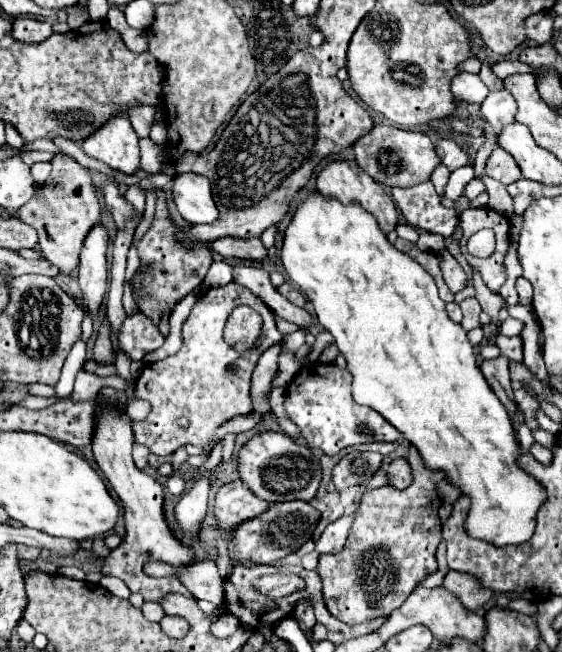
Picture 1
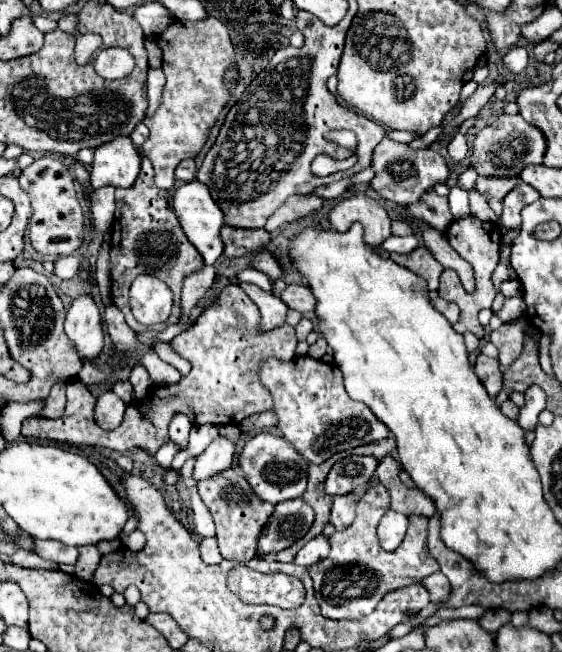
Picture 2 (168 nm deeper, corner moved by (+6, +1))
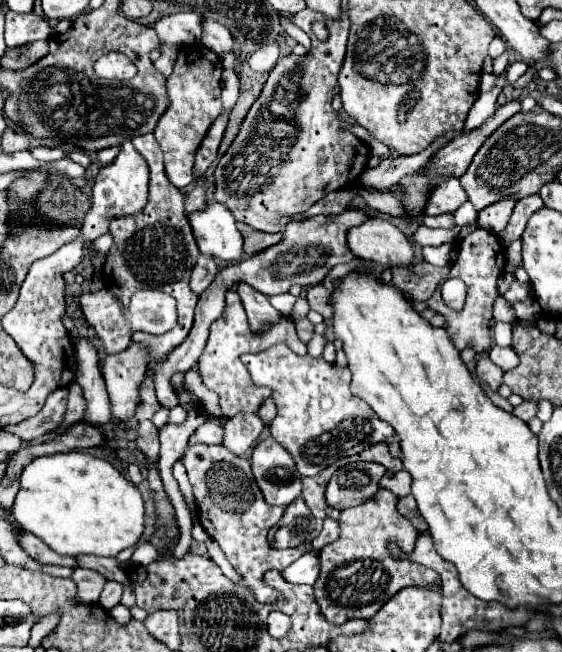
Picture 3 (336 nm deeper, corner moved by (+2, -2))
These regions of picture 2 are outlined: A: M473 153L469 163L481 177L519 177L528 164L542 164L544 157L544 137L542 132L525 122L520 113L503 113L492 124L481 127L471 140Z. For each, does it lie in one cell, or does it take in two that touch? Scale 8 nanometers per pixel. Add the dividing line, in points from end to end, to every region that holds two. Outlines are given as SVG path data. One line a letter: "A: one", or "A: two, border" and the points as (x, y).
A: one

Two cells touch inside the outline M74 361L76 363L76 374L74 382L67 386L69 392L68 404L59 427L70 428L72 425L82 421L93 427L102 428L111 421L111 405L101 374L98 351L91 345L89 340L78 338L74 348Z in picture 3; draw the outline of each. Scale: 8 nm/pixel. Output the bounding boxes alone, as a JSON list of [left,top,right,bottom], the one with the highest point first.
[[74,338,111,428],[59,383,86,428]]

